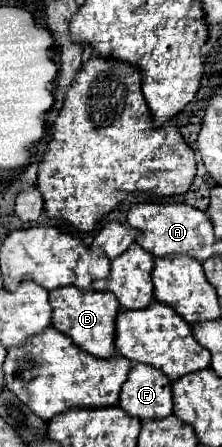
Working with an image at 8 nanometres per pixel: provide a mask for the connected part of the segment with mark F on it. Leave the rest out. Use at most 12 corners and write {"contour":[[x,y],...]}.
{"contour":[[134,364],[120,408],[140,420],[170,416],[168,376]]}

